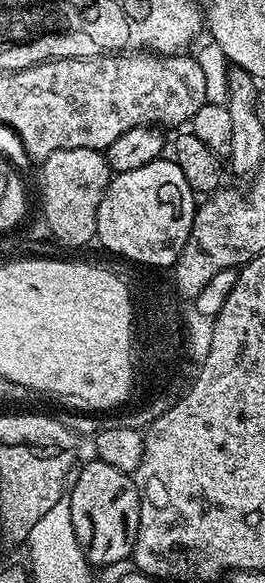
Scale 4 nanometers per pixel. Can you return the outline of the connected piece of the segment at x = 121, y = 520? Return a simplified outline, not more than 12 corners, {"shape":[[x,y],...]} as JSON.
{"shape":[[92,458],[68,497],[91,567],[133,555],[133,477]]}

